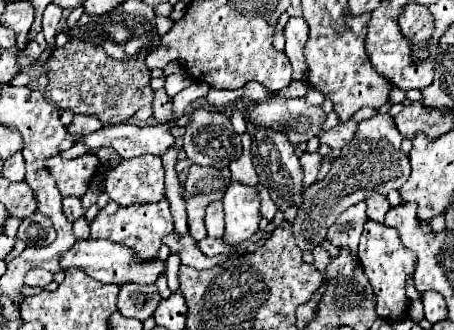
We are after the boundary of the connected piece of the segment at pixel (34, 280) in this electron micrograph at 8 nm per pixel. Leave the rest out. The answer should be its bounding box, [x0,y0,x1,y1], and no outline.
[24,268,52,286]

